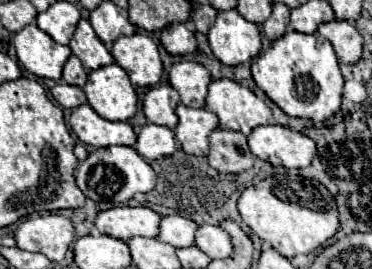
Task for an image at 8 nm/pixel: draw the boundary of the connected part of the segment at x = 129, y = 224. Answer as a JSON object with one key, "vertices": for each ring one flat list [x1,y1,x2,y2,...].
{"vertices":[[117,206,117,208,99,212,95,218,95,228,101,234,127,242,135,236,155,238,159,232,159,220,161,220,161,216,157,212,153,212,151,208]]}

